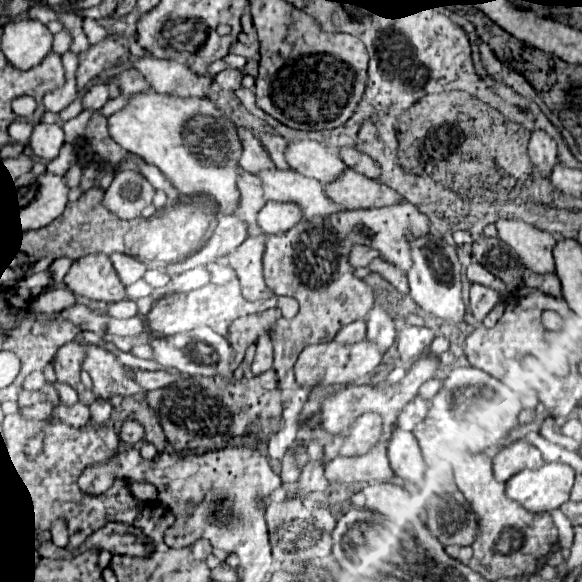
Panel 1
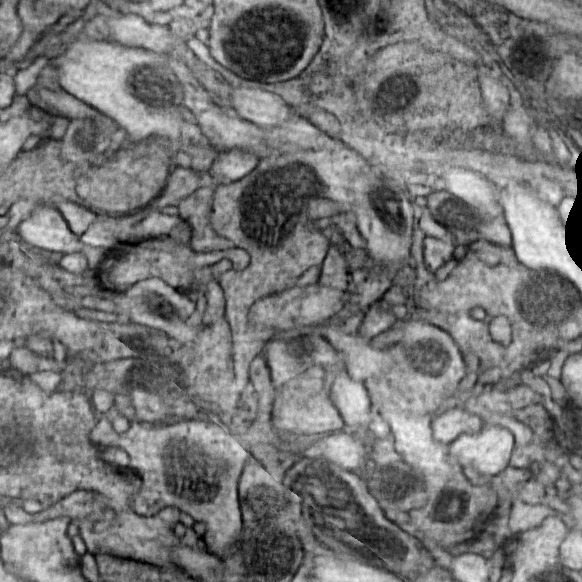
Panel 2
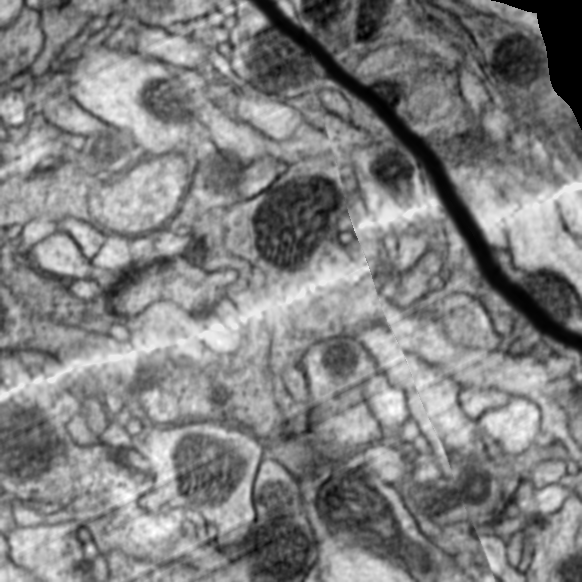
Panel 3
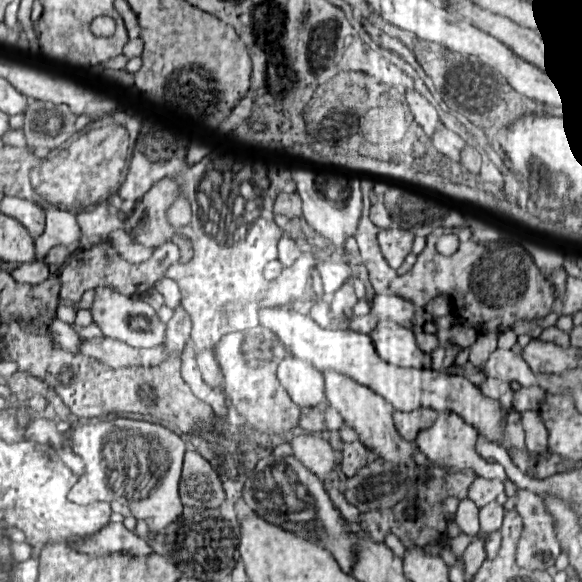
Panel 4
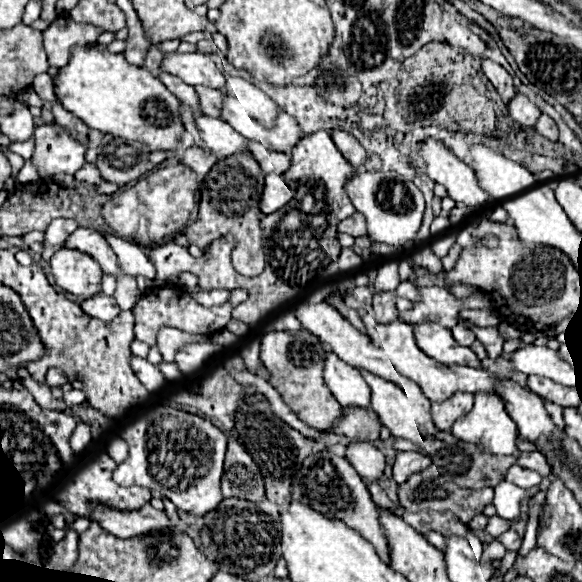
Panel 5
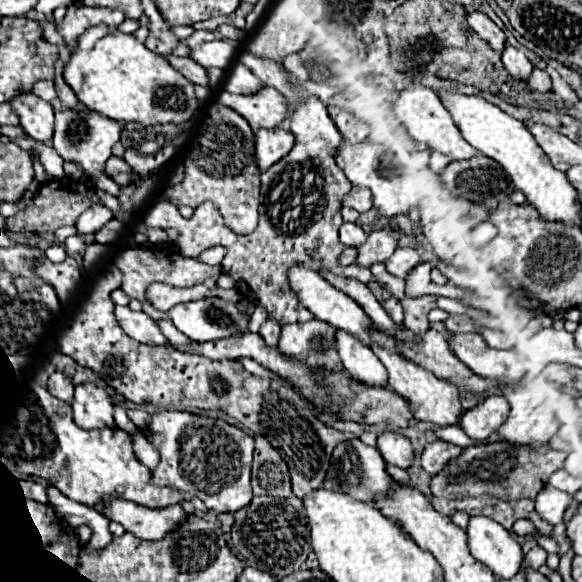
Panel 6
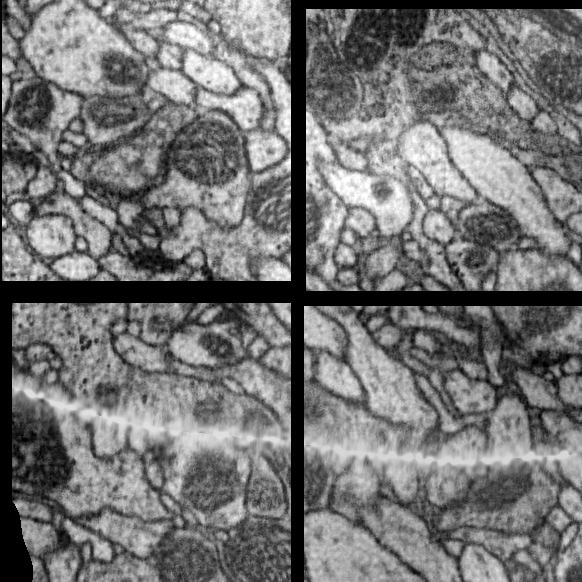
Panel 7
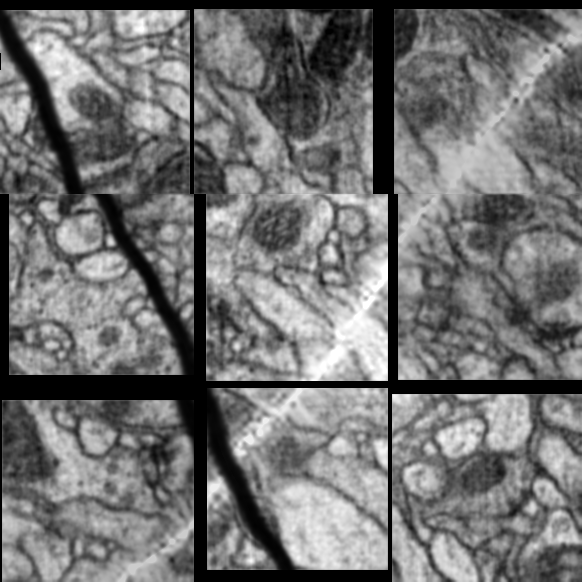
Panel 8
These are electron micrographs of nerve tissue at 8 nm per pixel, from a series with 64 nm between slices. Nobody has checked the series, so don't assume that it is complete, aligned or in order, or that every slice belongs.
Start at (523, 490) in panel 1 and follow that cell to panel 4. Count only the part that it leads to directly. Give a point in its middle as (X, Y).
(452, 443)

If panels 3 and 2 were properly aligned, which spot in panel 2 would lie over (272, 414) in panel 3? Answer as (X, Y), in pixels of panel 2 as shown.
(235, 402)

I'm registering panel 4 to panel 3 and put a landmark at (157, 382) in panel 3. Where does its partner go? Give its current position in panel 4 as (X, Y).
(80, 377)

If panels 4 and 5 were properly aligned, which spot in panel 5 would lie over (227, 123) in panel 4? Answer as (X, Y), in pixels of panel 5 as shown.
(314, 83)

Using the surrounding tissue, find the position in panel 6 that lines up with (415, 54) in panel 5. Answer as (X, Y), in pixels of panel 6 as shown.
(398, 9)

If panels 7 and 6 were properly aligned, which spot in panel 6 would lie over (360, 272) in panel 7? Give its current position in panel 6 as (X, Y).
(366, 247)

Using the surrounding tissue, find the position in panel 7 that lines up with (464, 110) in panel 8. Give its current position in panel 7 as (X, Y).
(473, 96)

